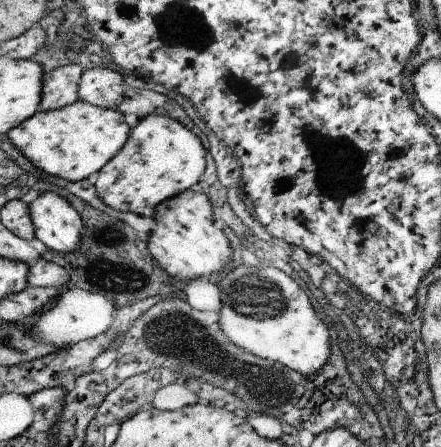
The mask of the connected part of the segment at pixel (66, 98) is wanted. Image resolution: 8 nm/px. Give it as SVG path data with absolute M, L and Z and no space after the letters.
M69 64L63 68L57 68L43 76L43 96L39 110L41 112L53 112L57 108L71 106L79 100L79 80L81 80L83 68L77 64Z

